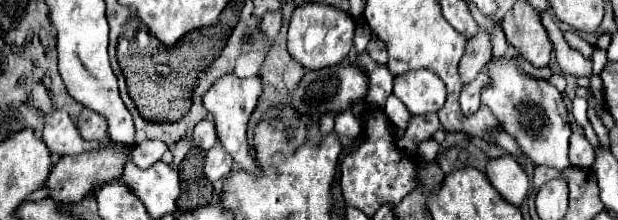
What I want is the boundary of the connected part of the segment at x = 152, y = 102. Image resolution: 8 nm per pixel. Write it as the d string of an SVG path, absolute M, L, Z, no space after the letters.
M220 27L198 29L182 37L174 47L162 45L158 39L150 37L148 49L142 53L120 53L118 65L124 73L130 99L134 101L140 115L150 123L172 123L186 115L192 105L192 89L196 87L198 75L208 67L208 49L226 51L224 37L214 37Z

